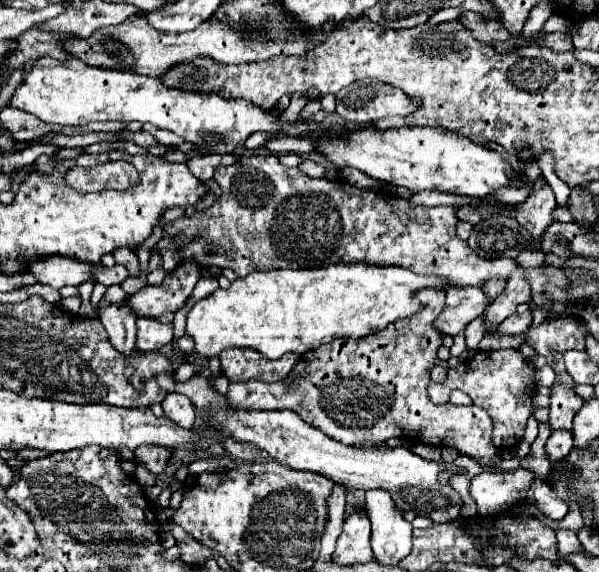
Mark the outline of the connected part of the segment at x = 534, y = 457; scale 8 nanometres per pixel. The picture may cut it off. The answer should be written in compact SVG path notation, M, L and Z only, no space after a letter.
M539 422L538 427L538 436L531 444L530 453L520 462L520 467L533 470L540 478L544 478L551 470L551 464L545 452L545 442L552 431L546 423Z

